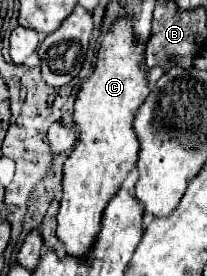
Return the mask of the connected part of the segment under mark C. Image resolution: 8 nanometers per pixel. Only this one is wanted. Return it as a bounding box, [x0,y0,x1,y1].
[57,18,149,260]

